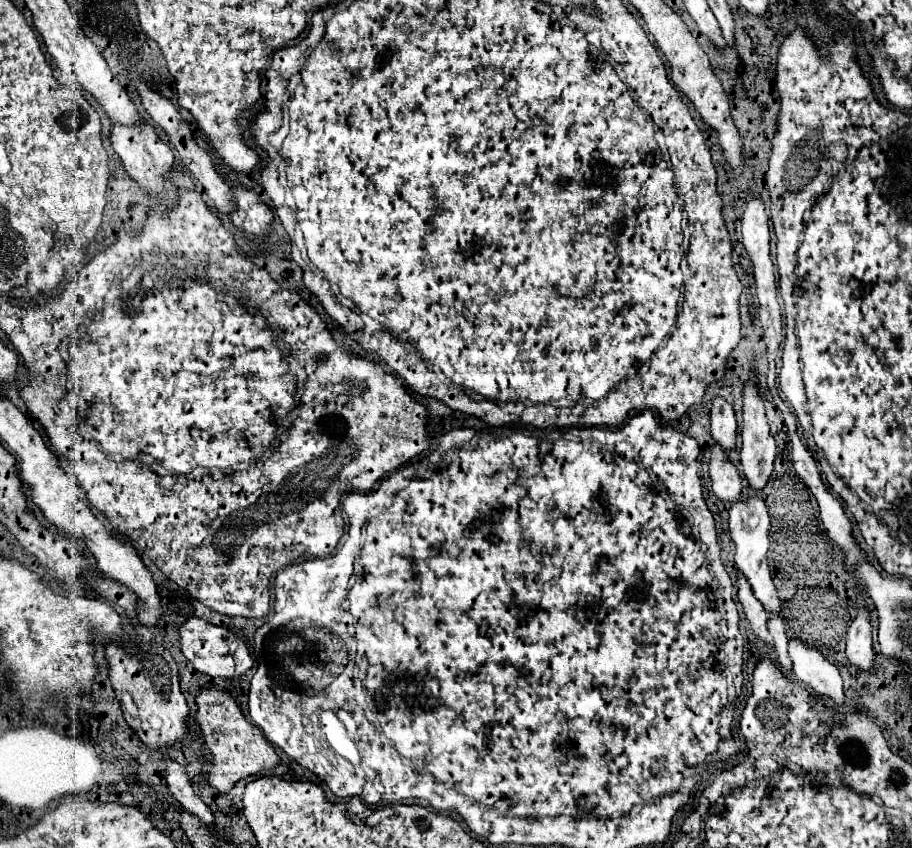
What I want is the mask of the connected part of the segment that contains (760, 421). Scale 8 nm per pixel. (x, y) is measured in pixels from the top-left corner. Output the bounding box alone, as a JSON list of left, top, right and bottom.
[740,378,774,492]

